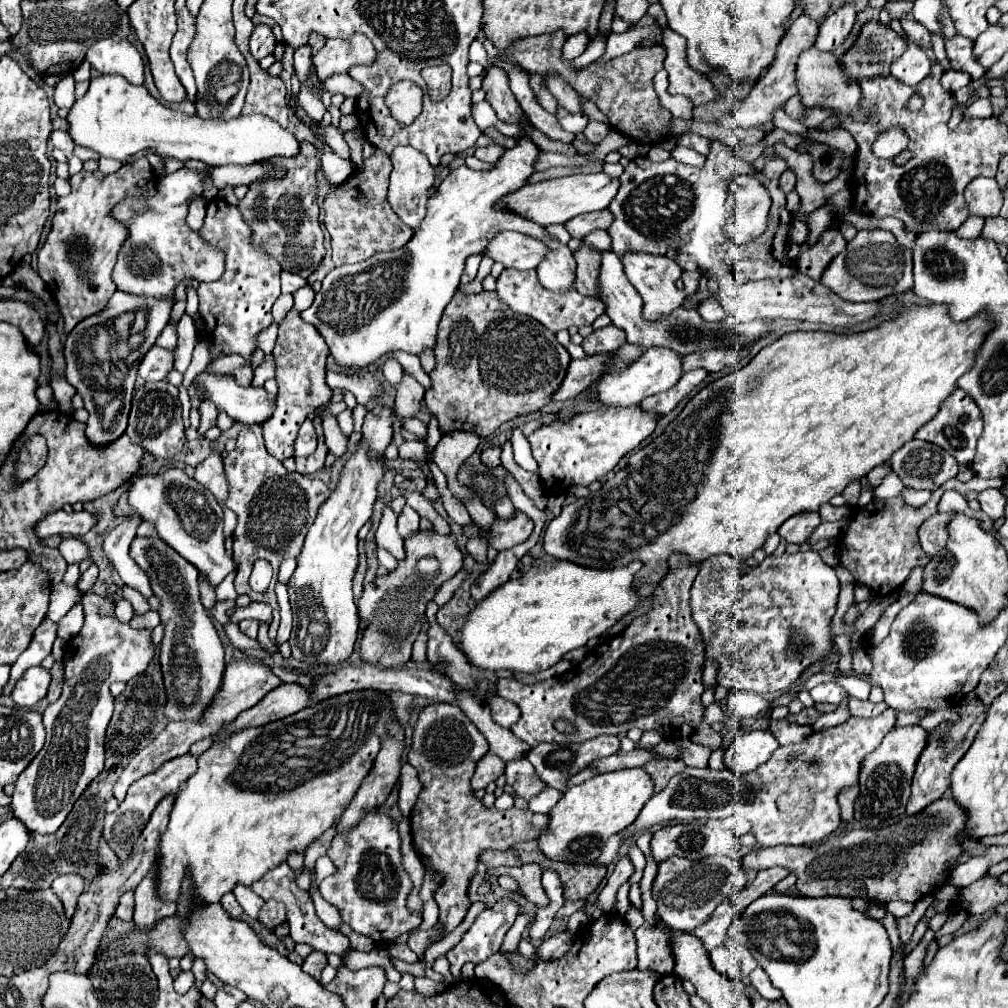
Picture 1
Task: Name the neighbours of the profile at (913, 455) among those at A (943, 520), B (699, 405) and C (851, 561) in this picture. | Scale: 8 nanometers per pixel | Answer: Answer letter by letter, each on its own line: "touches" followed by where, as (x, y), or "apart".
A: apart
B: touches (899, 447)
C: touches (943, 483)

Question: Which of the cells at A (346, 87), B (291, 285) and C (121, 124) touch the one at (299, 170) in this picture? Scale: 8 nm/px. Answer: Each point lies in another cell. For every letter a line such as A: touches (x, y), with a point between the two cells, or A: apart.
A: apart
B: touches (294, 273)
C: touches (286, 158)

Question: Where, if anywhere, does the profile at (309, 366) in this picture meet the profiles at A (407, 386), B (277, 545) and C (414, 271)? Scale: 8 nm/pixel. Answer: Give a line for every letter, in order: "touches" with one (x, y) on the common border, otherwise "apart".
A: apart
B: touches (266, 447)
C: touches (317, 331)

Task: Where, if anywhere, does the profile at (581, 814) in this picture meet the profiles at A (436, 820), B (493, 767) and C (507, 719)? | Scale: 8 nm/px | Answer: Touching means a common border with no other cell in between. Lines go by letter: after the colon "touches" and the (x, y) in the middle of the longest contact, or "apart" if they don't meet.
A: touches (545, 828)
B: apart
C: apart

